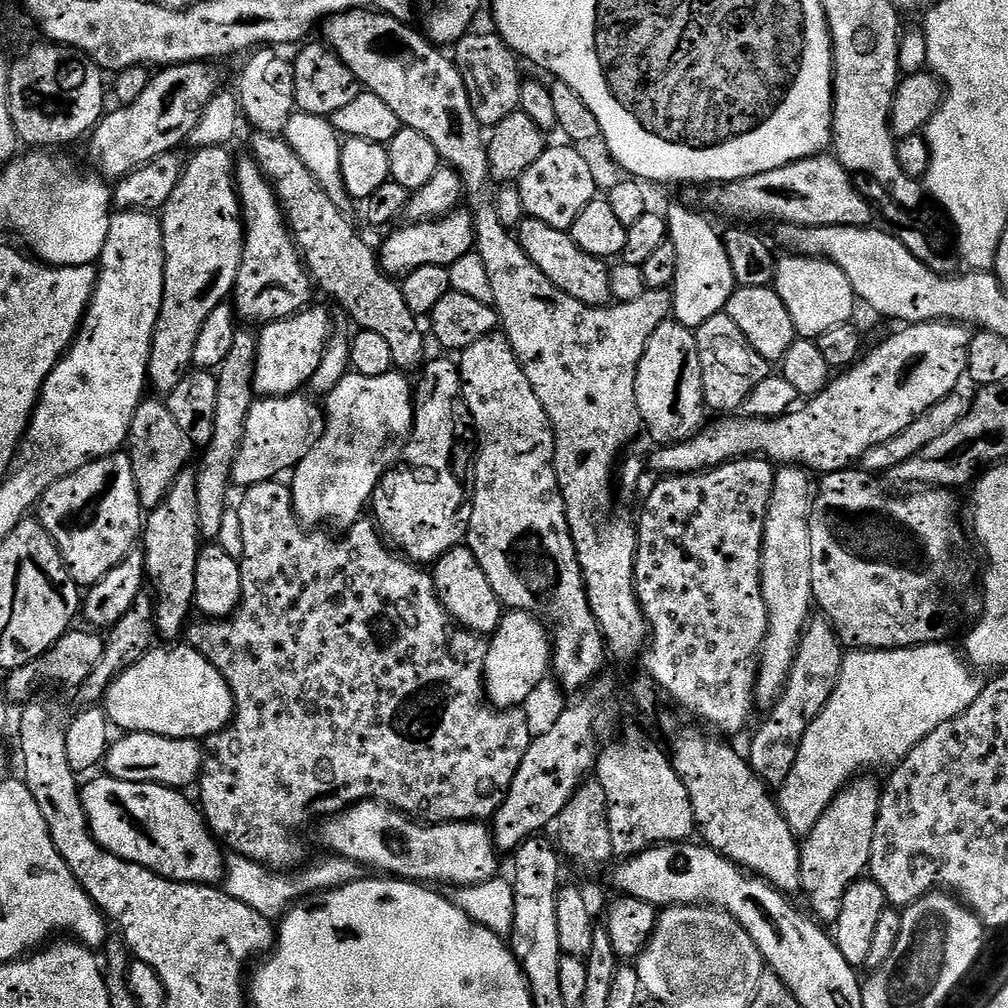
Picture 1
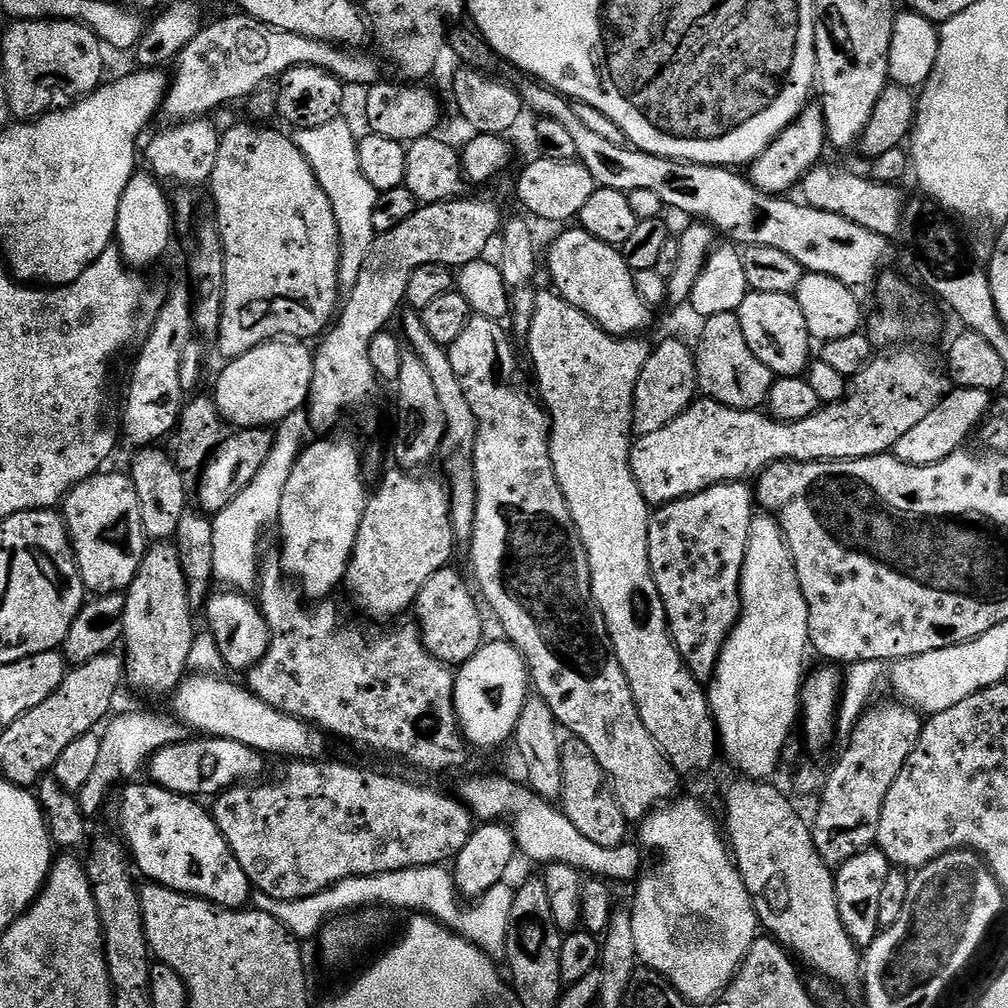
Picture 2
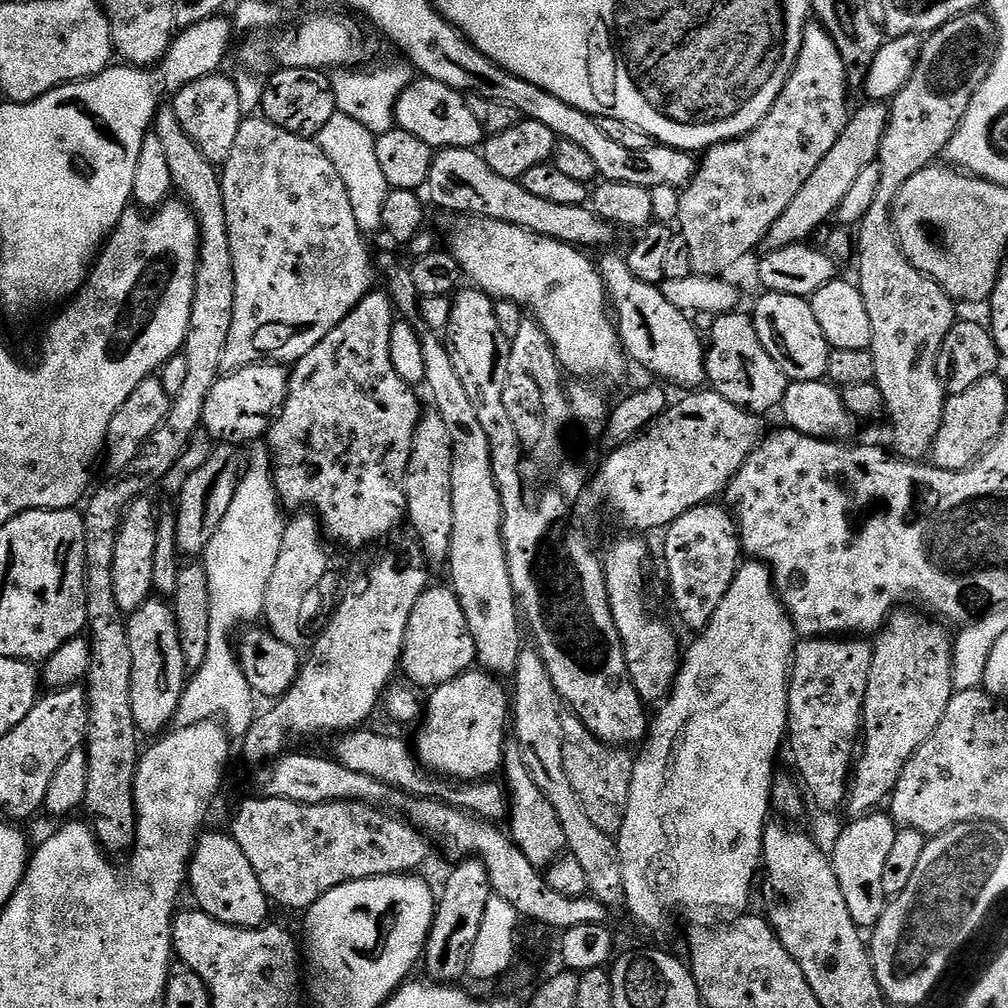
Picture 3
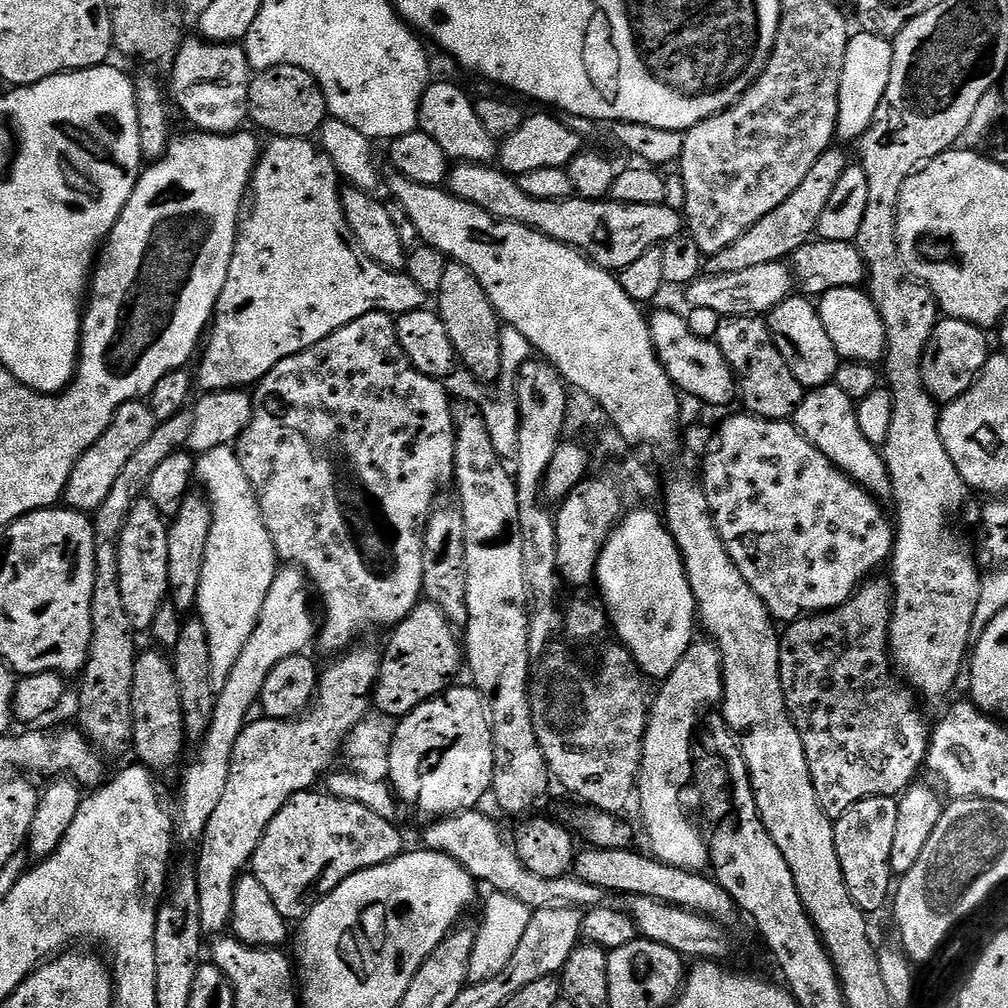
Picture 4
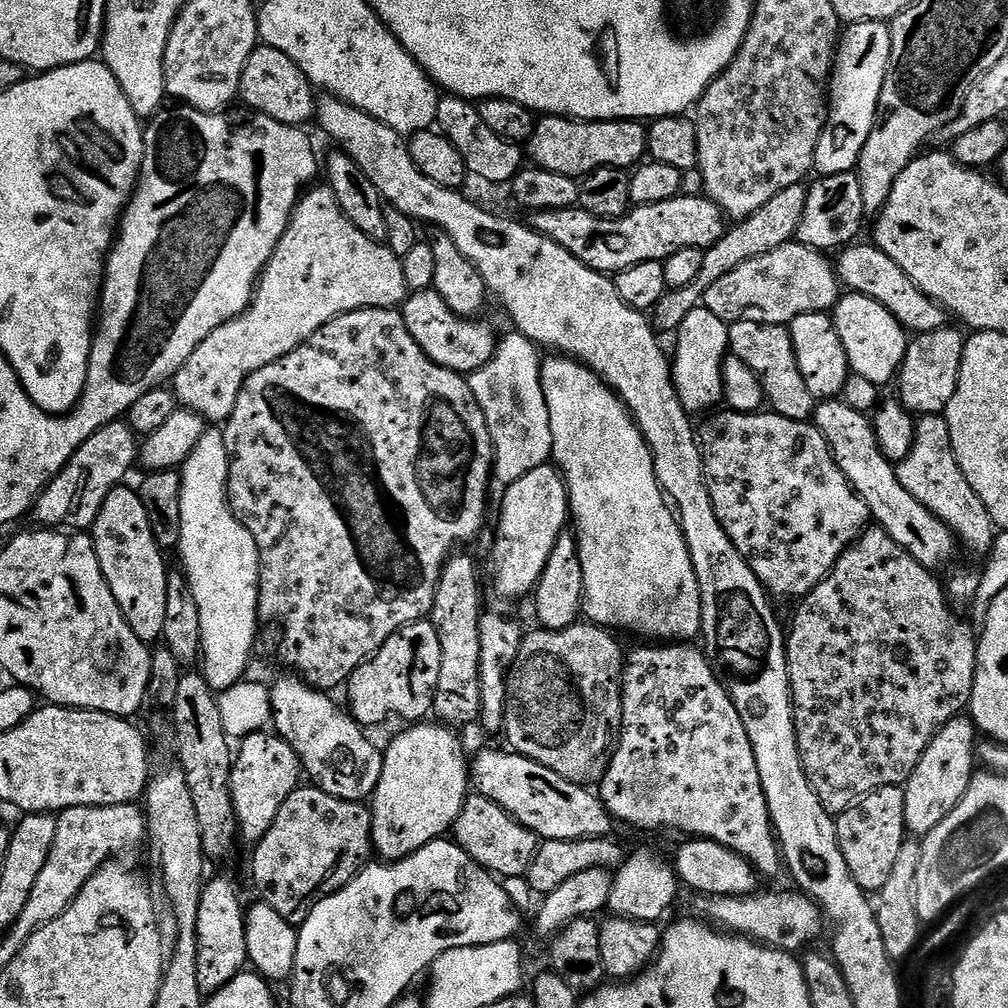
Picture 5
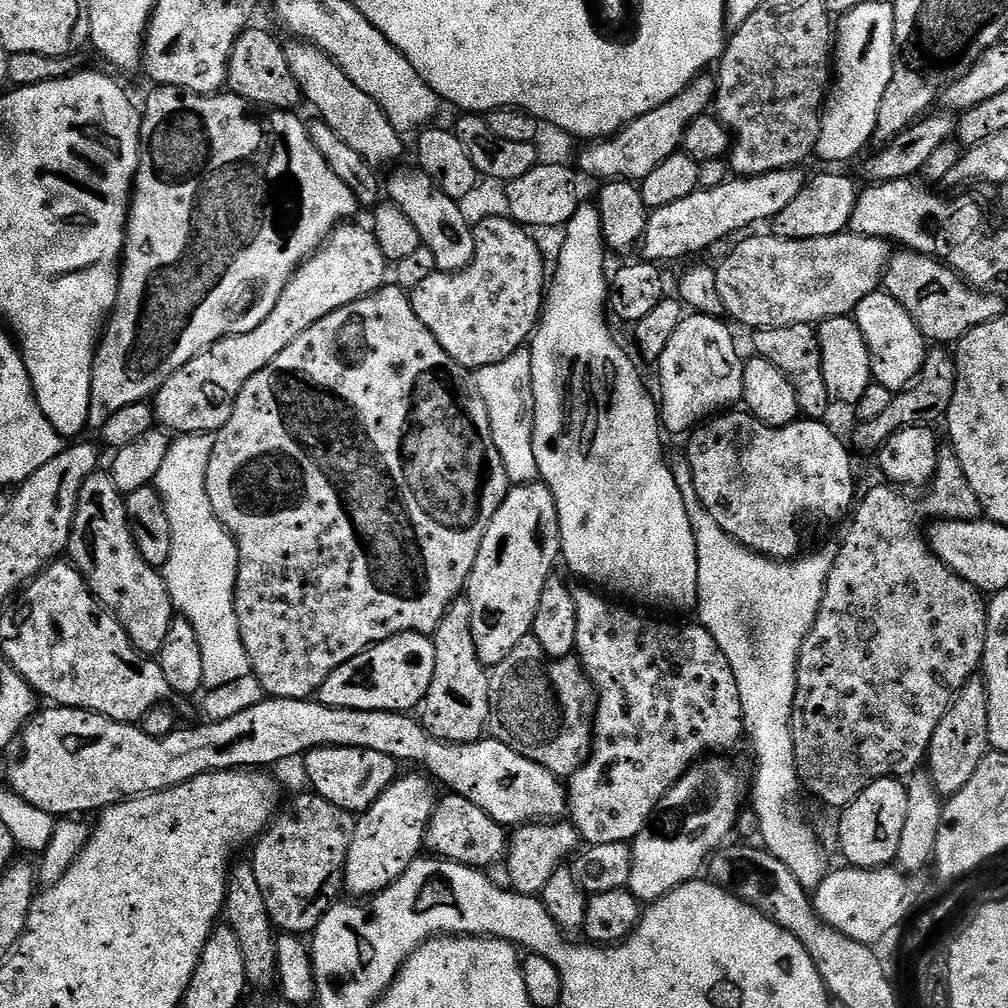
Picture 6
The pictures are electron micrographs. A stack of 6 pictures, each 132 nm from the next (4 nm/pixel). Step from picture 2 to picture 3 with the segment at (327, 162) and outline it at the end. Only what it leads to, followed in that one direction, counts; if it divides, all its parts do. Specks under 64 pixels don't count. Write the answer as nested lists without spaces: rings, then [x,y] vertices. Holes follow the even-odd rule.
[[[336,112],[317,133],[316,141],[346,184],[354,218],[360,230],[366,234],[378,232],[381,229],[382,205],[386,202],[390,189],[382,166],[379,165],[375,135],[349,115]]]

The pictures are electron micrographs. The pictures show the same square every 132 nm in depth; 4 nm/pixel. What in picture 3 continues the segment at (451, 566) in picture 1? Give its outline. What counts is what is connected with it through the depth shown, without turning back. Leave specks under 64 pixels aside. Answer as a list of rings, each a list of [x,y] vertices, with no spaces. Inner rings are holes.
[[[448,586],[425,588],[418,602],[414,602],[400,655],[400,668],[408,675],[405,676],[407,683],[420,690],[439,688],[469,671],[476,663],[474,638],[470,638],[470,626],[466,626],[466,614],[462,614],[455,592]]]

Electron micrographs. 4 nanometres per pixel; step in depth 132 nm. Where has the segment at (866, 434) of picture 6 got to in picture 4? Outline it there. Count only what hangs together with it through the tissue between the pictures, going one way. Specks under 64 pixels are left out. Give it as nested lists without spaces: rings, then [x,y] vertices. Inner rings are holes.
[[[944,318],[937,323],[924,346],[924,387],[940,402],[957,400],[962,393],[976,381],[985,361],[988,360],[990,349],[985,329],[965,320]]]

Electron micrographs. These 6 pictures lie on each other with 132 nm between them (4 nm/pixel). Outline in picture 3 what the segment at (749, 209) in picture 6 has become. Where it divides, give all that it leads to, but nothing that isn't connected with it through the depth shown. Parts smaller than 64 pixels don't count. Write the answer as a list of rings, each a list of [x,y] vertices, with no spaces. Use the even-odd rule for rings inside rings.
[[[442,148],[433,155],[428,174],[426,196],[451,214],[486,216],[490,220],[510,222],[528,232],[561,240],[563,244],[581,249],[596,248],[612,240],[613,225],[584,204],[559,204],[546,198],[534,198],[519,180],[502,178],[486,166],[483,155],[476,148]],[[428,192],[428,196],[427,196]]]

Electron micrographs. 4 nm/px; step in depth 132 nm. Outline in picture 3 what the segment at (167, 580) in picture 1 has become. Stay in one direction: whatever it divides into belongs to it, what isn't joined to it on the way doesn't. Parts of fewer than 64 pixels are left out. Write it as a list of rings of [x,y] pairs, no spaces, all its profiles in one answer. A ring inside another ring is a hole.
[[[150,598],[138,611],[127,617],[127,622],[130,655],[134,657],[134,670],[130,674],[130,702],[134,710],[134,722],[145,737],[155,737],[175,721],[184,693],[186,669],[182,642],[178,642],[178,626],[171,603],[163,599]]]

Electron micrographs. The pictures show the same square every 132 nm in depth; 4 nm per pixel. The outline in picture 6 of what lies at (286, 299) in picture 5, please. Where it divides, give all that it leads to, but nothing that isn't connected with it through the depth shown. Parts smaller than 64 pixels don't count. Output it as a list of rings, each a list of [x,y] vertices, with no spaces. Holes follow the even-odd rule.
[[[356,222],[337,224],[323,244],[292,273],[288,284],[282,290],[282,296],[278,298],[278,302],[274,302],[274,310],[266,314],[266,322],[262,322],[262,326],[254,326],[250,334],[234,334],[222,338],[208,351],[199,352],[197,356],[190,358],[190,362],[186,362],[186,366],[182,366],[177,372],[170,374],[170,378],[166,378],[166,382],[157,390],[151,401],[151,406],[156,412],[156,424],[161,429],[185,436],[219,432],[222,426],[226,426],[226,422],[230,422],[230,414],[234,414],[234,406],[238,402],[238,394],[242,394],[242,386],[246,386],[246,382],[250,382],[250,378],[254,378],[258,370],[270,366],[270,362],[274,362],[274,358],[278,358],[278,354],[282,354],[282,350],[286,350],[286,346],[290,346],[290,342],[294,342],[298,334],[306,334],[306,330],[310,330],[314,322],[322,322],[326,314],[342,306],[350,306],[350,302],[358,302],[363,296],[369,296],[385,287],[384,275],[387,272],[389,275],[390,261],[384,257],[382,250],[378,250],[371,230],[367,227],[359,228],[352,223]]]

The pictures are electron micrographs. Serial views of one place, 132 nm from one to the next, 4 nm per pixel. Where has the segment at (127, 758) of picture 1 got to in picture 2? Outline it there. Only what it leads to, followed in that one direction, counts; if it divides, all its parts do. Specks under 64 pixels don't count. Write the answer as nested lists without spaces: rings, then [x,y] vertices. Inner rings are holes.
[[[217,736],[185,738],[180,744],[171,744],[158,750],[146,764],[151,783],[171,792],[193,798],[215,798],[227,788],[256,782],[264,772],[265,757],[242,742],[223,740]]]

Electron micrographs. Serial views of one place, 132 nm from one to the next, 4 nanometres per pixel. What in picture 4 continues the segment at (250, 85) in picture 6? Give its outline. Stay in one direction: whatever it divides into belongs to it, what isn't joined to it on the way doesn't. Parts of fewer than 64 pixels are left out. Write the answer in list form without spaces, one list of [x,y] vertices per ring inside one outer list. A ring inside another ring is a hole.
[[[279,64],[259,73],[248,90],[248,102],[251,111],[261,116],[261,126],[276,136],[315,137],[329,118],[328,103],[319,84],[309,72],[293,64]]]

